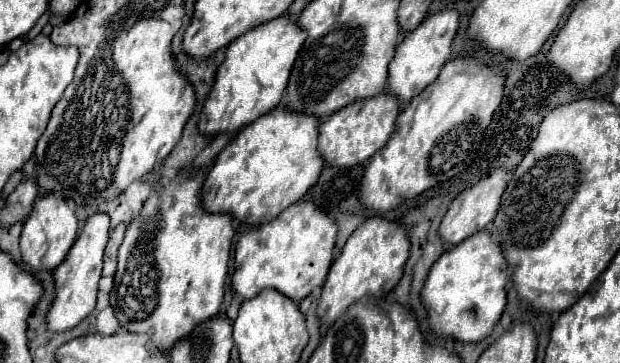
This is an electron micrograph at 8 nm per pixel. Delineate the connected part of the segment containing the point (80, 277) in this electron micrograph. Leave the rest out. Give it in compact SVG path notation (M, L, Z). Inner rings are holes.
M93 214L77 236L67 260L55 268L55 298L47 312L47 330L65 332L75 328L83 318L87 318L97 304L97 286L103 270L103 250L109 240L109 216Z

